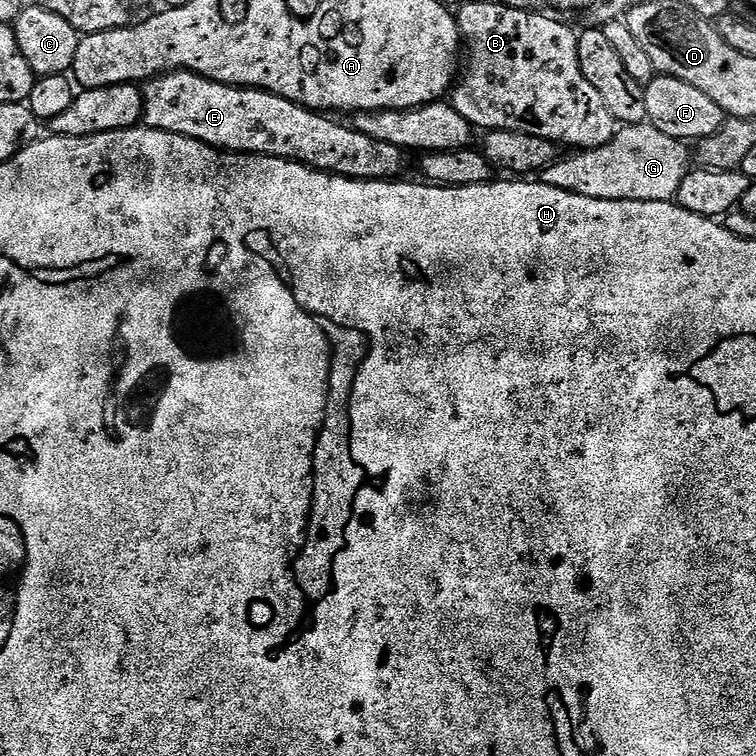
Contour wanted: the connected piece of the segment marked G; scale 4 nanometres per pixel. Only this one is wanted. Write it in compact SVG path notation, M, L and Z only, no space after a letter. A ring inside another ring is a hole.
M647 122L621 127L606 146L576 150L568 155L572 156L561 155L543 169L539 183L599 200L672 200L690 170L689 145L670 138L670 134L662 134L662 130Z

